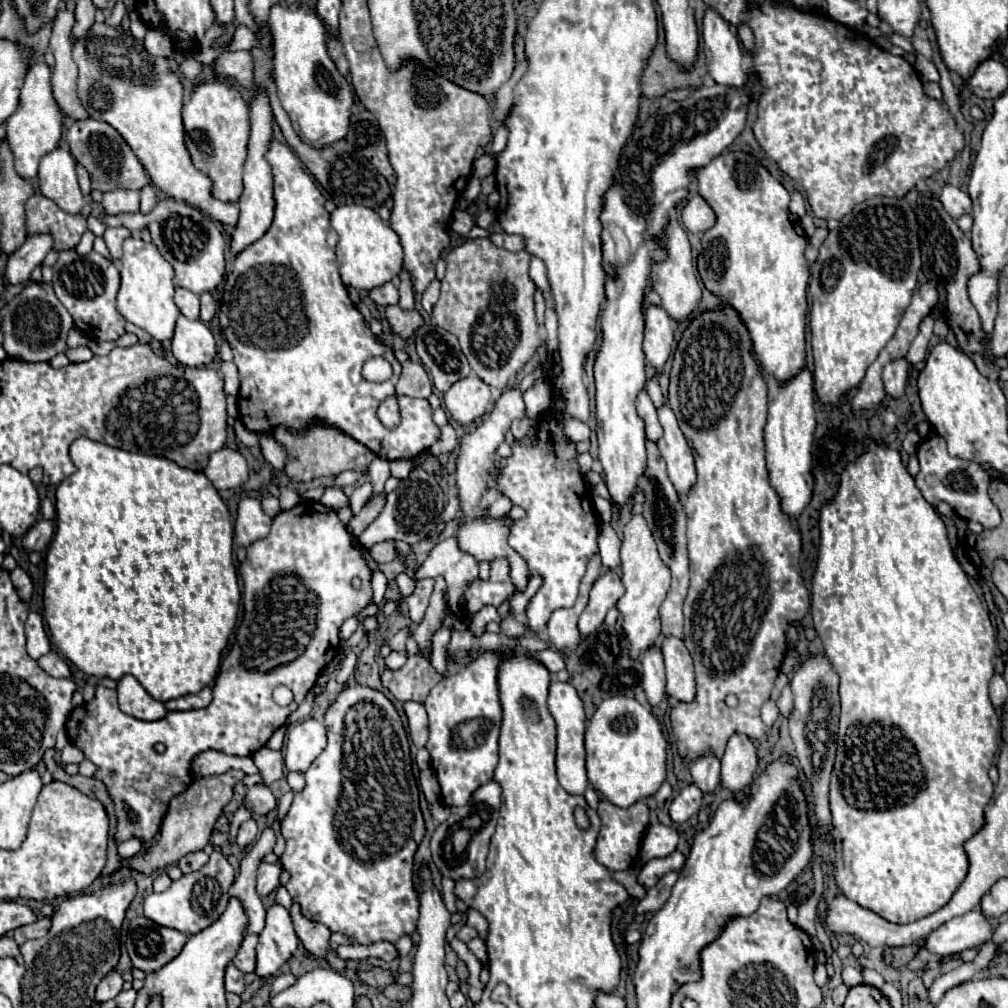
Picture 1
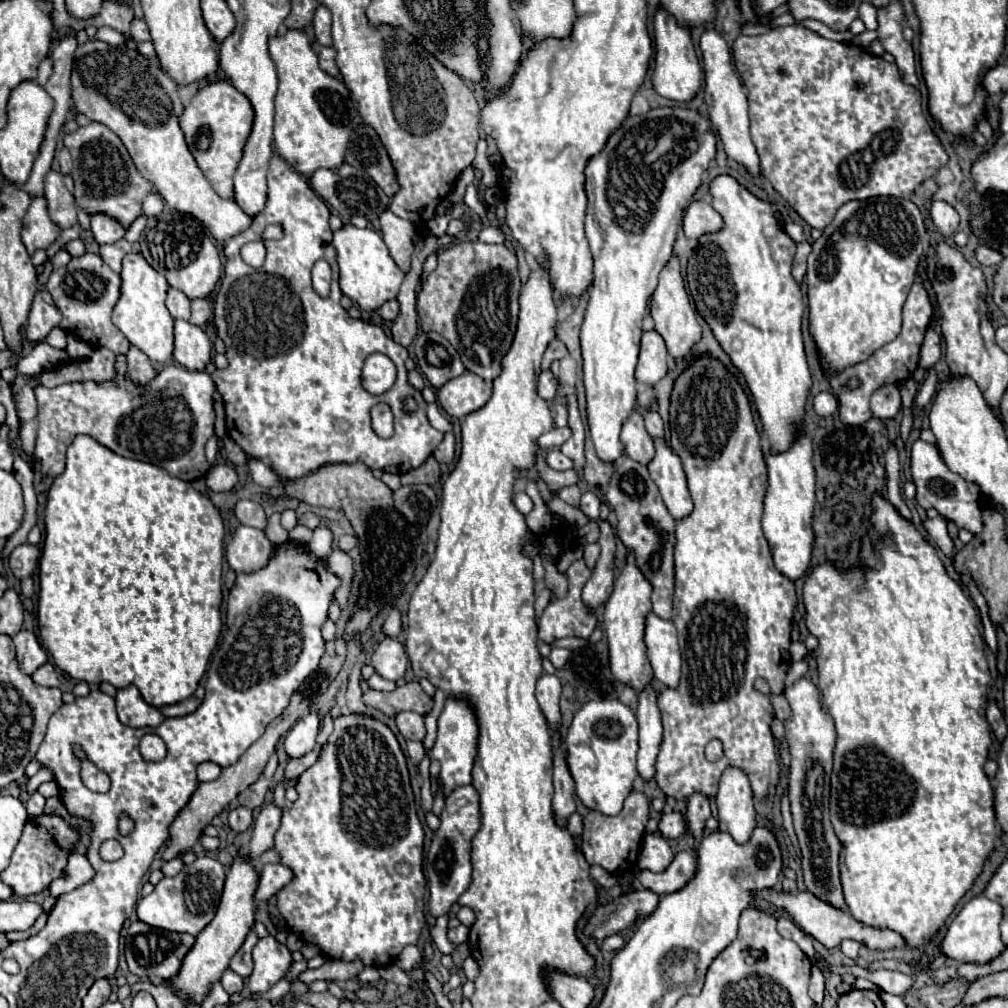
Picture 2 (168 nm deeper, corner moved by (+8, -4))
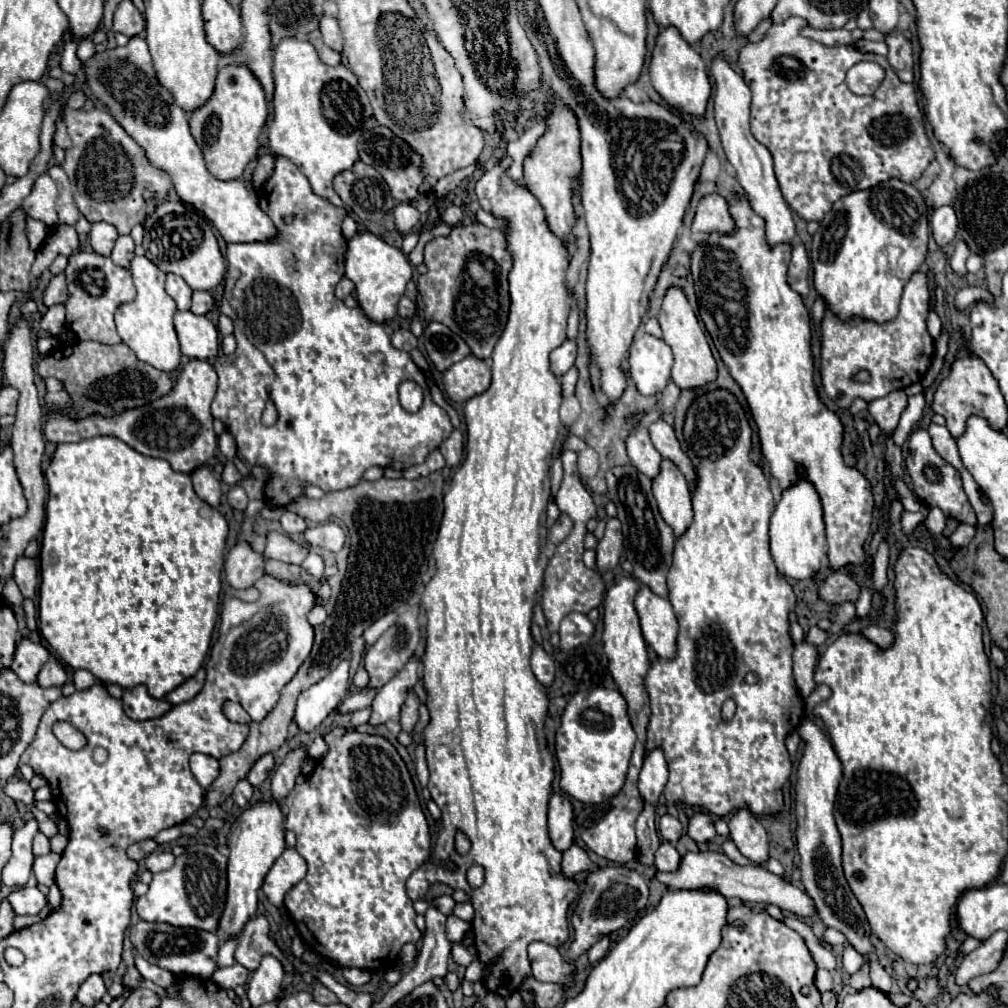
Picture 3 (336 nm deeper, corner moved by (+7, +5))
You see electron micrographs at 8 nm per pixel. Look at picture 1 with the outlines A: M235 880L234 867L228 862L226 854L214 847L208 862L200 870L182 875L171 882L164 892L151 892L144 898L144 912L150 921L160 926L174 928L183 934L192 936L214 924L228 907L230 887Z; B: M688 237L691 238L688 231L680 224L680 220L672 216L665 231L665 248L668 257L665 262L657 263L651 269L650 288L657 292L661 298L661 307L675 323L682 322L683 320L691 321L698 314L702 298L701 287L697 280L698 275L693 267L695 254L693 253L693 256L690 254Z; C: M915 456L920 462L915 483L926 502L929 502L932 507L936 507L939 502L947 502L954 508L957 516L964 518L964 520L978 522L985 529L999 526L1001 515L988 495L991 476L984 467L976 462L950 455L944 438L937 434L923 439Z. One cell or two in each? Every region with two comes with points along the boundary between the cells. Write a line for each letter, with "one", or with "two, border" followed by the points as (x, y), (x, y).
A: one
B: one
C: one

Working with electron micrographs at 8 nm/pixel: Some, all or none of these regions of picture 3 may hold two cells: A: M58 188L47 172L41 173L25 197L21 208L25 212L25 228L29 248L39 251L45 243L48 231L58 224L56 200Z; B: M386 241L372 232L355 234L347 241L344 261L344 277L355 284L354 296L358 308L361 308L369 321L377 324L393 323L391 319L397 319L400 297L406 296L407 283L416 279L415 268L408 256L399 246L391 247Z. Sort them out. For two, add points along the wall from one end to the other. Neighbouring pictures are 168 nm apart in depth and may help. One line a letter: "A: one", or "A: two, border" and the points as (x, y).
A: two, border (26, 216), (38, 218), (50, 227)
B: one

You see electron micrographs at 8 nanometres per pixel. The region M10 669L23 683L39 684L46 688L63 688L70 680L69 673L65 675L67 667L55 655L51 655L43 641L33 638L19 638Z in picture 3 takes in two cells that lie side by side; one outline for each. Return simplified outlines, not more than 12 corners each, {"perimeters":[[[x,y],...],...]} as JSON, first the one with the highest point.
{"perimeters":[[[21,637],[10,669],[36,684],[51,651],[43,641]],[[51,655],[39,670],[36,684],[63,688],[67,667]]]}

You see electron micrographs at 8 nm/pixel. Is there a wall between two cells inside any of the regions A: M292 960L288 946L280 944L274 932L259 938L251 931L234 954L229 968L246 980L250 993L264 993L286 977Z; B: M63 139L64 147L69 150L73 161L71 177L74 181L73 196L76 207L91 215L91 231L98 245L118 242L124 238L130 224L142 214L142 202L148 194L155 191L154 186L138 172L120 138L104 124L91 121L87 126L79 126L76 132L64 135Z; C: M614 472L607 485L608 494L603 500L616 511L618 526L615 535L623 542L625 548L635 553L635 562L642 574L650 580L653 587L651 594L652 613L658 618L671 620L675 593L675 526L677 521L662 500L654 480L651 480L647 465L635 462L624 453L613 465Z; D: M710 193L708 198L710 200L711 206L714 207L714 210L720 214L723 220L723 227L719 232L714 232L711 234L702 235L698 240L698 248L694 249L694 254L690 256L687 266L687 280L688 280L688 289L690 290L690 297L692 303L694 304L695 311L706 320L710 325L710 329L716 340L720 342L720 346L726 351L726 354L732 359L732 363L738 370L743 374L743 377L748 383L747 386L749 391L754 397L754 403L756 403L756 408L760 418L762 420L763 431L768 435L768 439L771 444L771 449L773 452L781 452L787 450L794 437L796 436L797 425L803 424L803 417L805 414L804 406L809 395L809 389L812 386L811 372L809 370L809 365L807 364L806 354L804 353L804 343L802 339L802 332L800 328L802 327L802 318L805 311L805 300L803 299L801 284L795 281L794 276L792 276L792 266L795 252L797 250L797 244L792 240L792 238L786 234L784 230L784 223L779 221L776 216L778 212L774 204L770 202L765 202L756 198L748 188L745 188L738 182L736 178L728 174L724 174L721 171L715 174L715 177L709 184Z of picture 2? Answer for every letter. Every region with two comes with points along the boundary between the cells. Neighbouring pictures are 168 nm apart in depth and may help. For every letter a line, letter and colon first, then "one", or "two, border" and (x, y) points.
A: two, border (259, 938), (252, 949), (252, 969), (246, 979)
B: two, border (90, 214), (95, 211), (107, 213), (115, 217), (126, 228)
C: one
D: one

